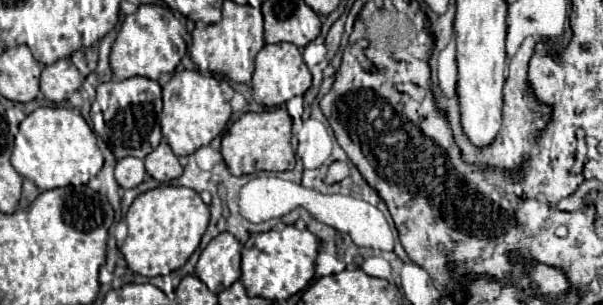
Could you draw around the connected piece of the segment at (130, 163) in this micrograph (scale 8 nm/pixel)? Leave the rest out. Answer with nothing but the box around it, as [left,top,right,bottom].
[115,157,145,189]

